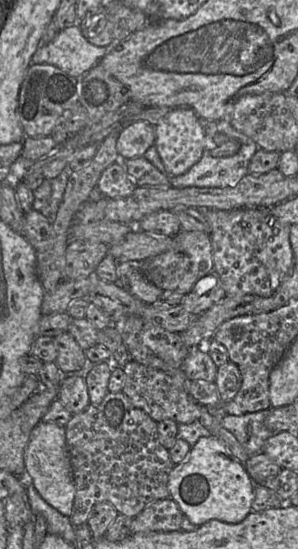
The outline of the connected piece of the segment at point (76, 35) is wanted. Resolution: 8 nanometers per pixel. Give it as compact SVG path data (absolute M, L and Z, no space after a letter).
M75 24L60 30L52 41L39 46L32 56L31 64L50 64L79 78L98 64L117 44L113 42L107 47L92 45Z

